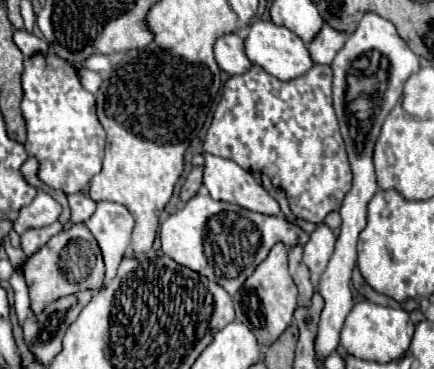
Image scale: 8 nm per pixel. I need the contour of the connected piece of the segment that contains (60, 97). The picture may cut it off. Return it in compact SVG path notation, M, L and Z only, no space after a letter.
M47 53L47 55L33 55L25 59L25 71L23 71L23 117L27 121L27 141L25 149L29 155L37 157L41 167L39 167L39 179L45 181L47 185L69 193L83 191L89 181L101 171L101 161L103 161L103 149L105 149L105 129L97 119L95 113L95 97L83 89L79 81L79 73L63 59Z

